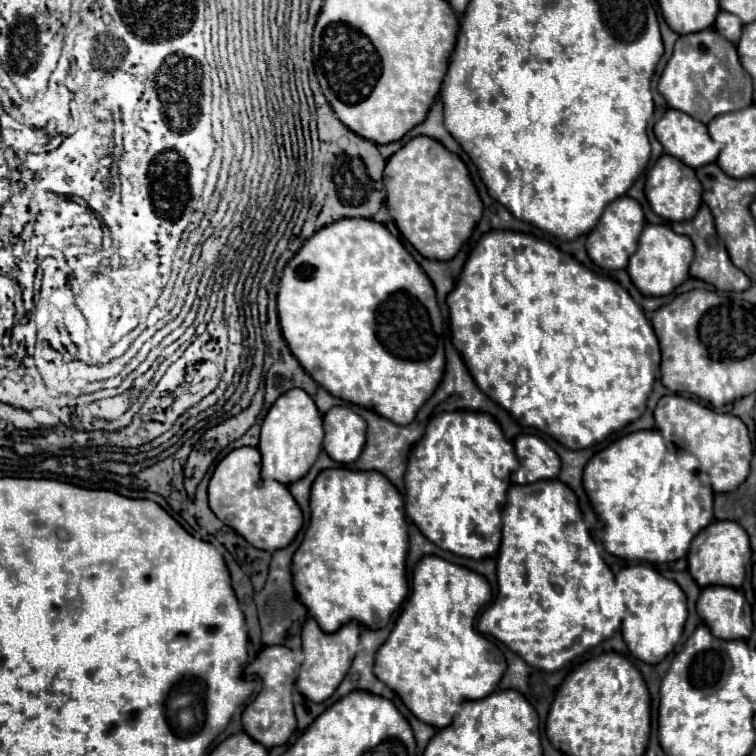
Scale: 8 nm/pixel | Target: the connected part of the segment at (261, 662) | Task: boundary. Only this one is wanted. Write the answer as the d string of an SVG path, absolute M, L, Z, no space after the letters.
M271 645L265 647L255 661L247 665L244 676L259 675L263 686L255 699L245 707L243 711L243 727L245 731L259 741L263 747L271 749L275 745L283 745L287 743L287 739L291 737L291 733L295 731L295 713L293 713L293 703L291 703L291 689L293 689L293 681L297 677L297 663L293 659L293 653L289 647L283 645Z

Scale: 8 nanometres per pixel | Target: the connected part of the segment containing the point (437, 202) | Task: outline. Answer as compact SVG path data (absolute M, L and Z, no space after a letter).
M425 135L413 137L397 153L393 153L387 161L387 167L383 173L383 183L387 189L389 215L393 217L401 235L427 259L447 261L447 259L455 257L457 251L461 249L461 245L471 237L473 227L481 219L483 203L473 185L467 165L455 153L451 153L447 147L443 147L439 141L435 141L431 137L425 137Z

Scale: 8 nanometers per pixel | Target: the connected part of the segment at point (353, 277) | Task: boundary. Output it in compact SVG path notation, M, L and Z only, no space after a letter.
M345 217L309 237L283 271L277 293L277 311L291 353L321 387L331 395L371 409L397 425L409 425L415 419L417 411L433 395L443 377L445 331L433 283L403 243L393 237L383 223L373 219Z

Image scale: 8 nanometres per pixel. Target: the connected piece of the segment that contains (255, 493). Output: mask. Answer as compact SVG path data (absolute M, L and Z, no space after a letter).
M255 447L233 449L219 461L209 481L209 507L225 525L263 551L287 547L303 527L303 513L289 489L279 481L261 477L261 455Z

